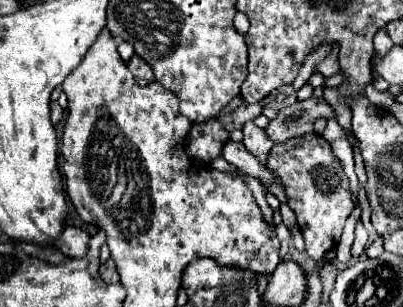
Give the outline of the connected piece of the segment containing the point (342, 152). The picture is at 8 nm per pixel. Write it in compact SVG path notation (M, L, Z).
M335 140L331 142L335 156L341 160L345 174L349 176L350 191L354 204L358 202L359 181L355 173L355 164L353 164L353 152L351 152L351 144L347 140Z

